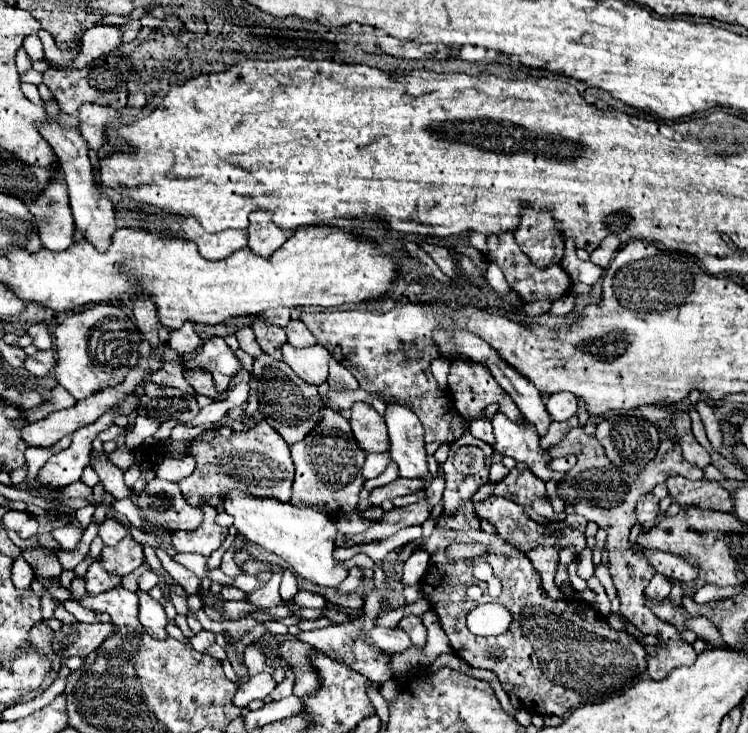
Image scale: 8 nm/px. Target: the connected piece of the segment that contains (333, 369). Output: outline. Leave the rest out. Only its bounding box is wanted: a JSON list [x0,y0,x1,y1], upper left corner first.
[328,358,358,390]

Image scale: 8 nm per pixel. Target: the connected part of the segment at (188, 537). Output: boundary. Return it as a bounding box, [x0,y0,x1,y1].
[172,504,228,558]

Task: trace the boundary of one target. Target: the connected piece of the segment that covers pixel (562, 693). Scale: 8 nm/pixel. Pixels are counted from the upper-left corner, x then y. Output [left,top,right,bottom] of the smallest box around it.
[422,432,648,716]

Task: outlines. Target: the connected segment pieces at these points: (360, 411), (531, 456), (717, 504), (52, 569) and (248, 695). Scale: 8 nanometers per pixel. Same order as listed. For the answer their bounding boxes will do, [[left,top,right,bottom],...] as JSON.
[[350,402,388,452],[492,412,564,482],[666,476,732,512],[26,547,62,578],[232,672,276,708]]

